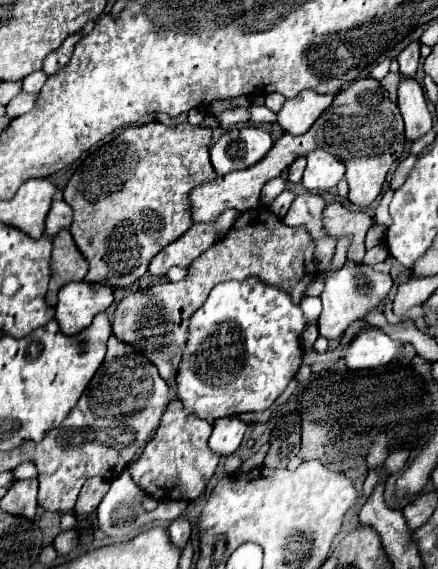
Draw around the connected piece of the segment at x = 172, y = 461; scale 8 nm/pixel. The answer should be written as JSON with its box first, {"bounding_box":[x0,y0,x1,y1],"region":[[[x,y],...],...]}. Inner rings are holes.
{"bounding_box":[127,399,221,501],"region":[[[173,399],[161,417],[161,425],[157,427],[155,437],[145,445],[143,453],[127,467],[127,473],[145,493],[155,497],[157,501],[197,499],[205,491],[221,459],[219,453],[213,453],[209,449],[209,435],[211,423],[199,419],[197,415],[185,413],[181,401]]]}

